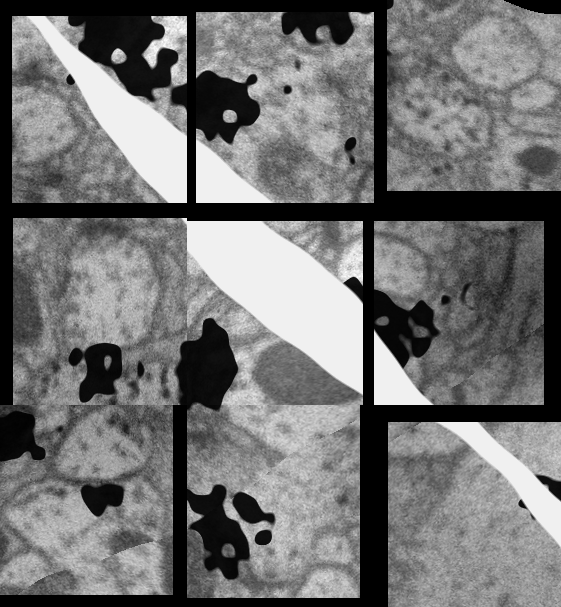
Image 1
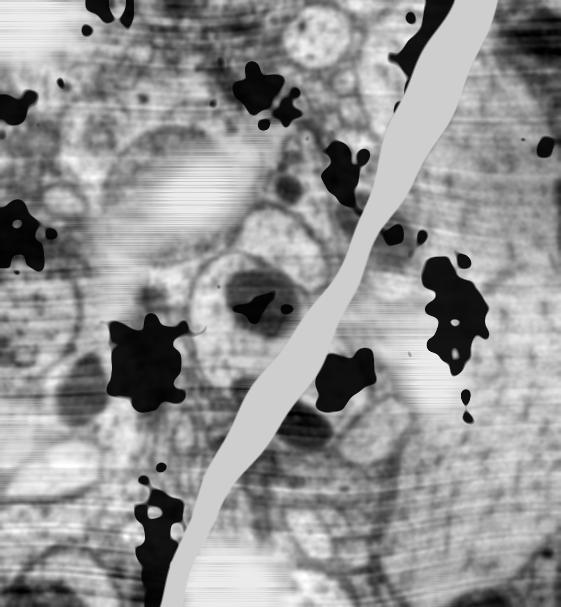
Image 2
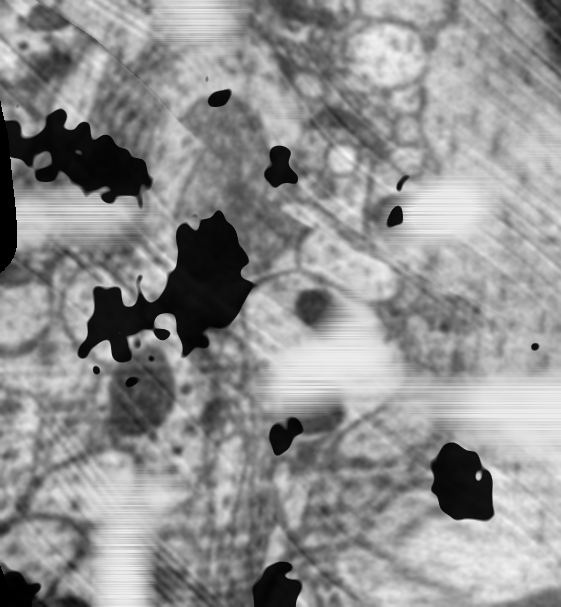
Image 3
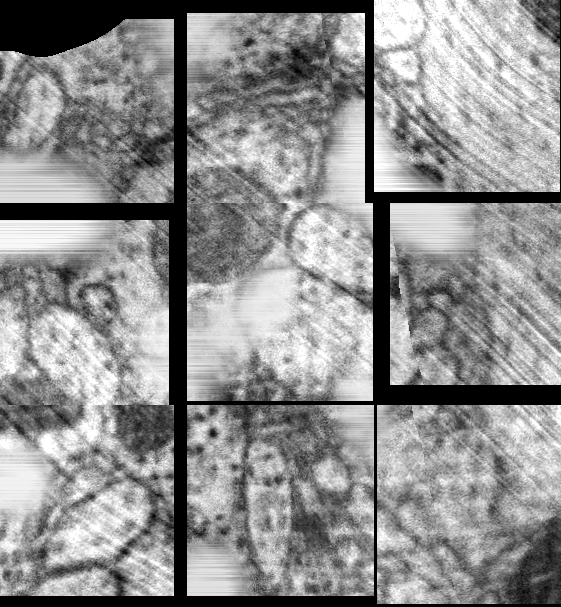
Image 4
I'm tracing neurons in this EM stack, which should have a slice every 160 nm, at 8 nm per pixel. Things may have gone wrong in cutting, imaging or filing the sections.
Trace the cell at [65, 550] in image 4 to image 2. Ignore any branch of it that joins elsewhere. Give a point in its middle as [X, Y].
[63, 468]

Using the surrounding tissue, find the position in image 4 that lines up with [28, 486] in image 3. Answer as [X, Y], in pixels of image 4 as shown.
[54, 527]

